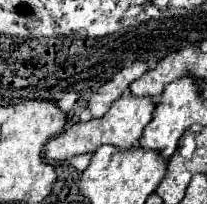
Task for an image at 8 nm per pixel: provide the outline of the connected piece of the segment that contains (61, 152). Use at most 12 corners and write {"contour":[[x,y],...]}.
{"contour":[[124,91],[100,119],[76,123],[44,147],[48,163],[130,149],[154,111]]}

